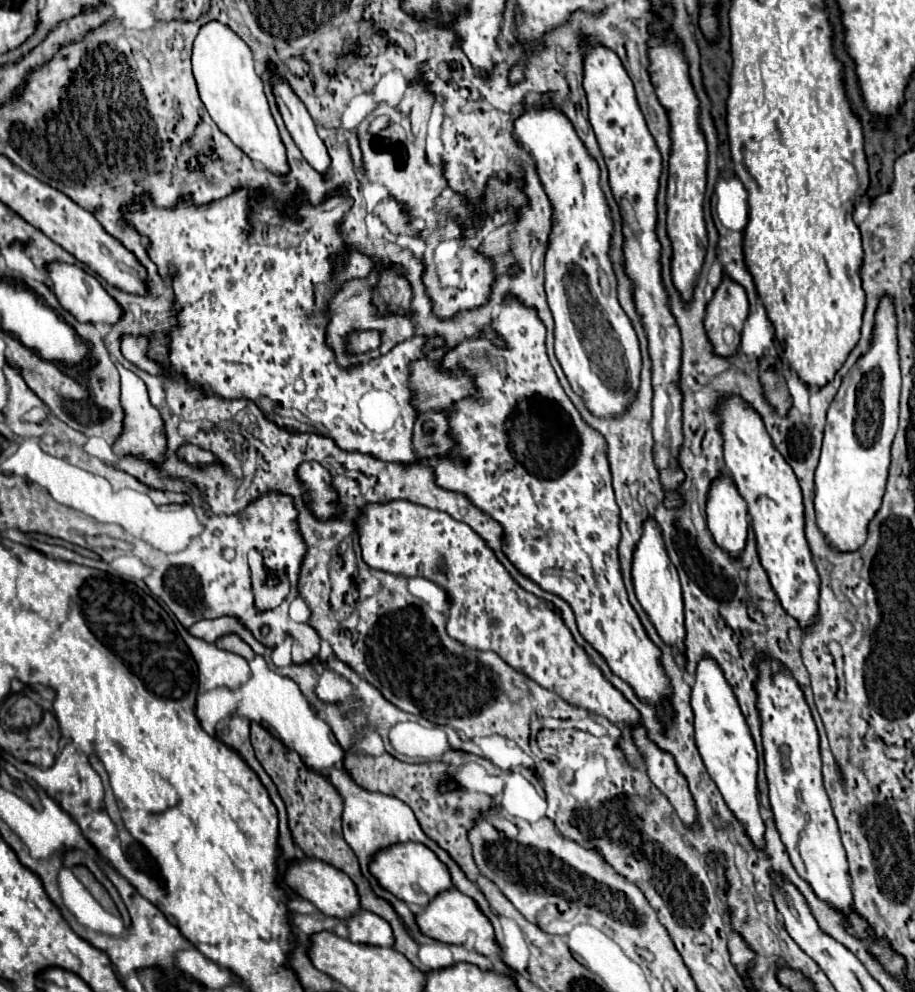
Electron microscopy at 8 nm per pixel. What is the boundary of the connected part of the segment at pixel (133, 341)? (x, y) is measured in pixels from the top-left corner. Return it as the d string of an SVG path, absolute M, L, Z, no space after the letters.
M122 335L120 351L136 367L148 371L150 375L160 375L160 363L148 357L148 337L146 335Z

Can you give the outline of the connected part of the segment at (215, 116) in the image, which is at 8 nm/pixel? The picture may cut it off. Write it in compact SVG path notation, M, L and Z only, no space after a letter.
M208 21L200 27L192 45L192 71L200 99L218 129L228 135L230 141L252 161L262 163L276 175L286 173L286 149L268 109L264 81L254 69L254 55L250 47L228 25L220 21Z

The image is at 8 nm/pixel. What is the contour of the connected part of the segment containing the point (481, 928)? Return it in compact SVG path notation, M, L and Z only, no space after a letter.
M448 889L448 891L438 893L426 907L422 907L414 913L414 919L416 919L422 935L432 937L440 943L462 945L466 939L474 939L478 953L482 953L486 957L494 957L500 953L500 947L496 945L494 929L492 929L490 921L486 921L486 917L482 917L482 913L474 905L474 901L470 901L470 897L458 893L458 889Z

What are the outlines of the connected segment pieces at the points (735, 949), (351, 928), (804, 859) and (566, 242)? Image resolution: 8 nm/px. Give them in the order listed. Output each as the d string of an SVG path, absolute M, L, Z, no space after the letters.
M730 933L728 949L730 949L730 957L732 957L732 963L736 965L736 969L738 969L740 973L744 973L744 971L750 967L754 953L744 945L742 937L738 937L736 933Z
M358 909L354 915L350 915L346 921L348 927L348 937L354 943L364 943L364 945L380 945L380 947L392 947L394 937L390 925L364 909Z
M760 653L754 661L754 669L758 673L754 681L756 709L762 723L766 779L770 787L770 805L774 811L776 829L798 875L810 883L820 899L828 901L846 915L850 933L864 939L870 935L870 927L862 917L852 911L846 853L842 849L838 825L822 785L818 731L810 707L806 705L798 681L792 677L790 669L784 663Z
M542 93L538 103L526 103L524 113L514 119L514 137L526 147L536 163L540 183L552 203L552 229L544 259L546 297L554 315L554 351L572 389L586 401L594 415L614 415L632 401L640 381L640 347L636 331L616 299L618 281L610 261L610 237L614 231L612 211L600 189L600 169L588 149L582 145L572 121L552 105L554 93Z

